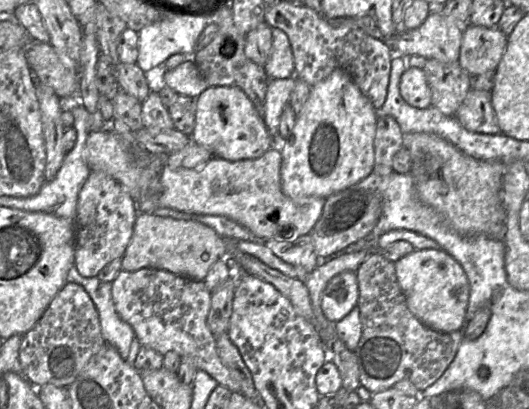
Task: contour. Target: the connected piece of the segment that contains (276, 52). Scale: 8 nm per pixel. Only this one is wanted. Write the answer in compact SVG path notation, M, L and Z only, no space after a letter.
M272 28L271 53L264 67L269 79L295 77L291 44L287 34L281 29Z

